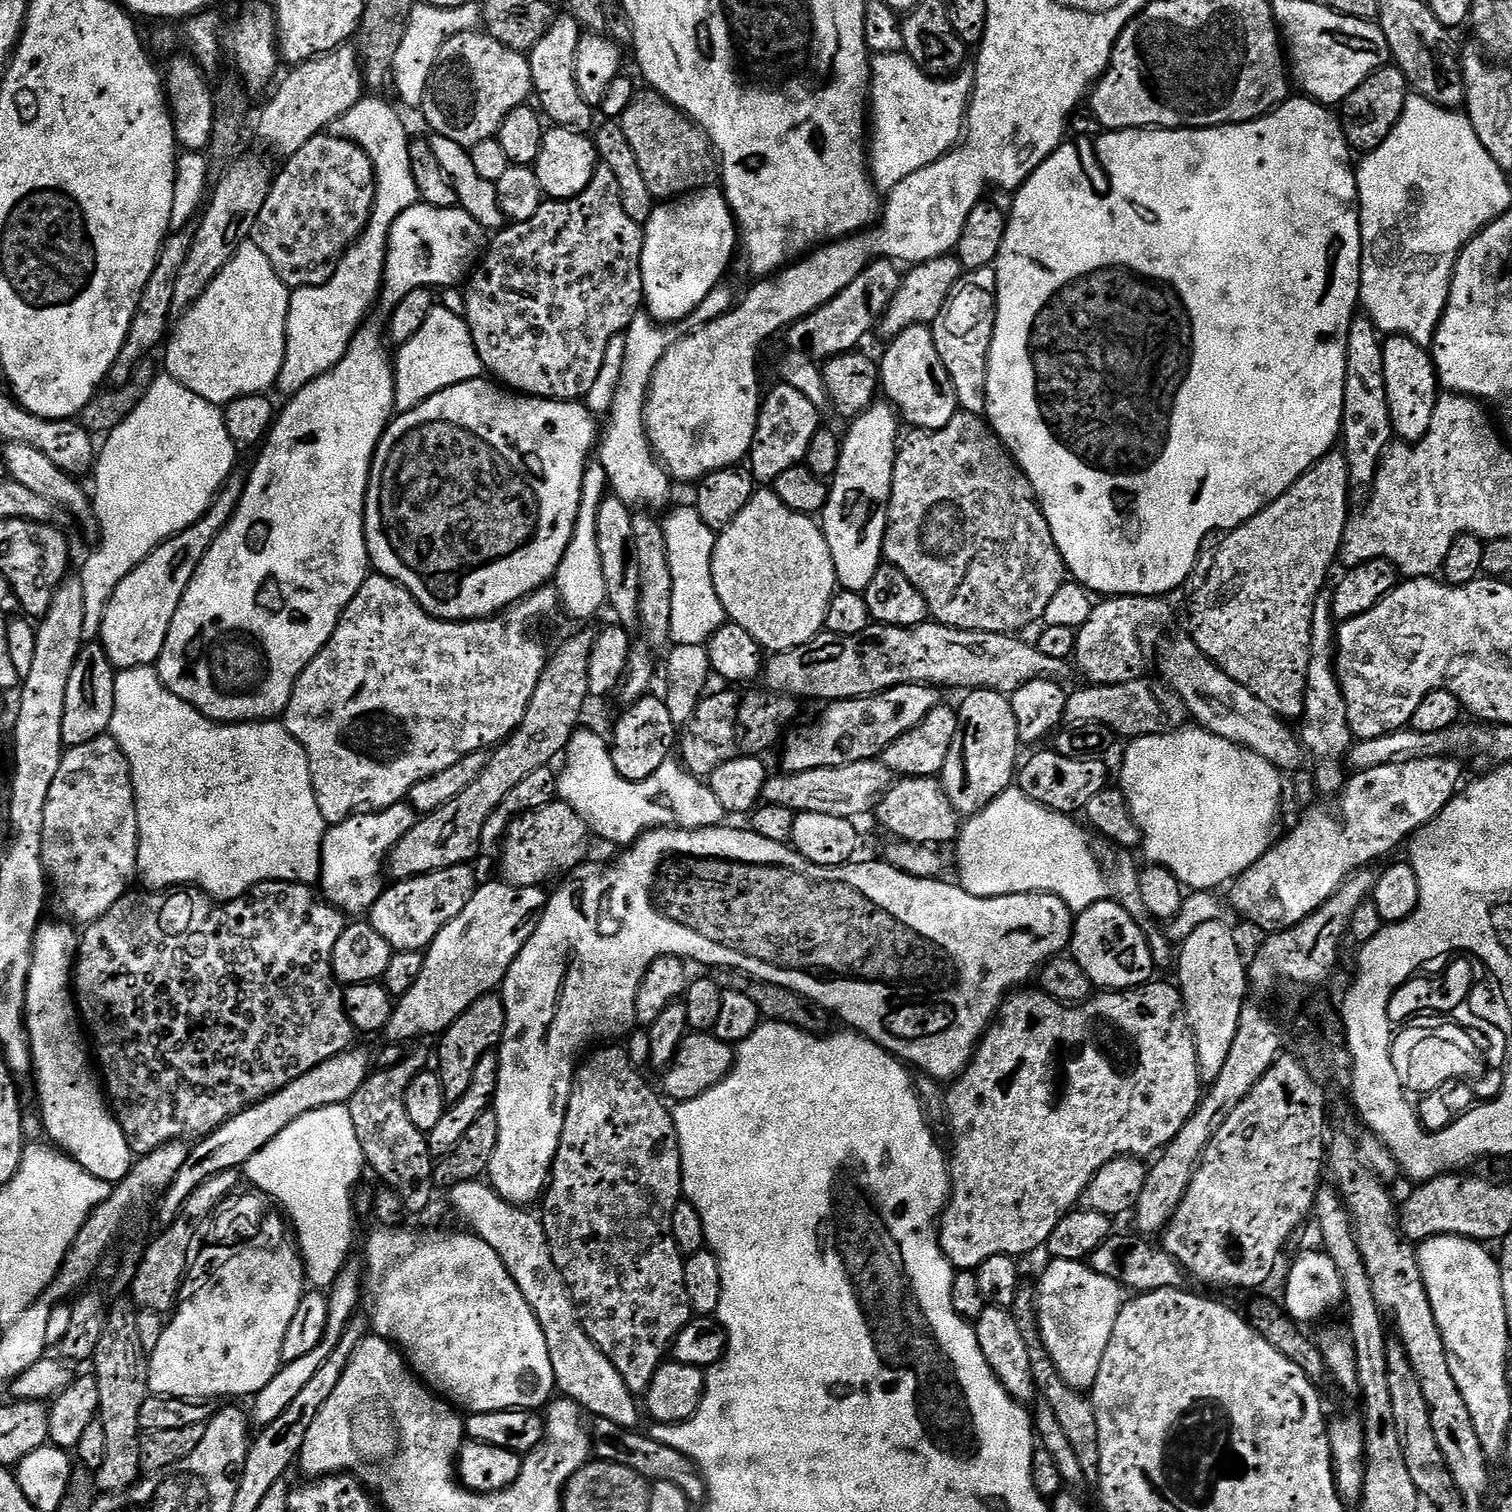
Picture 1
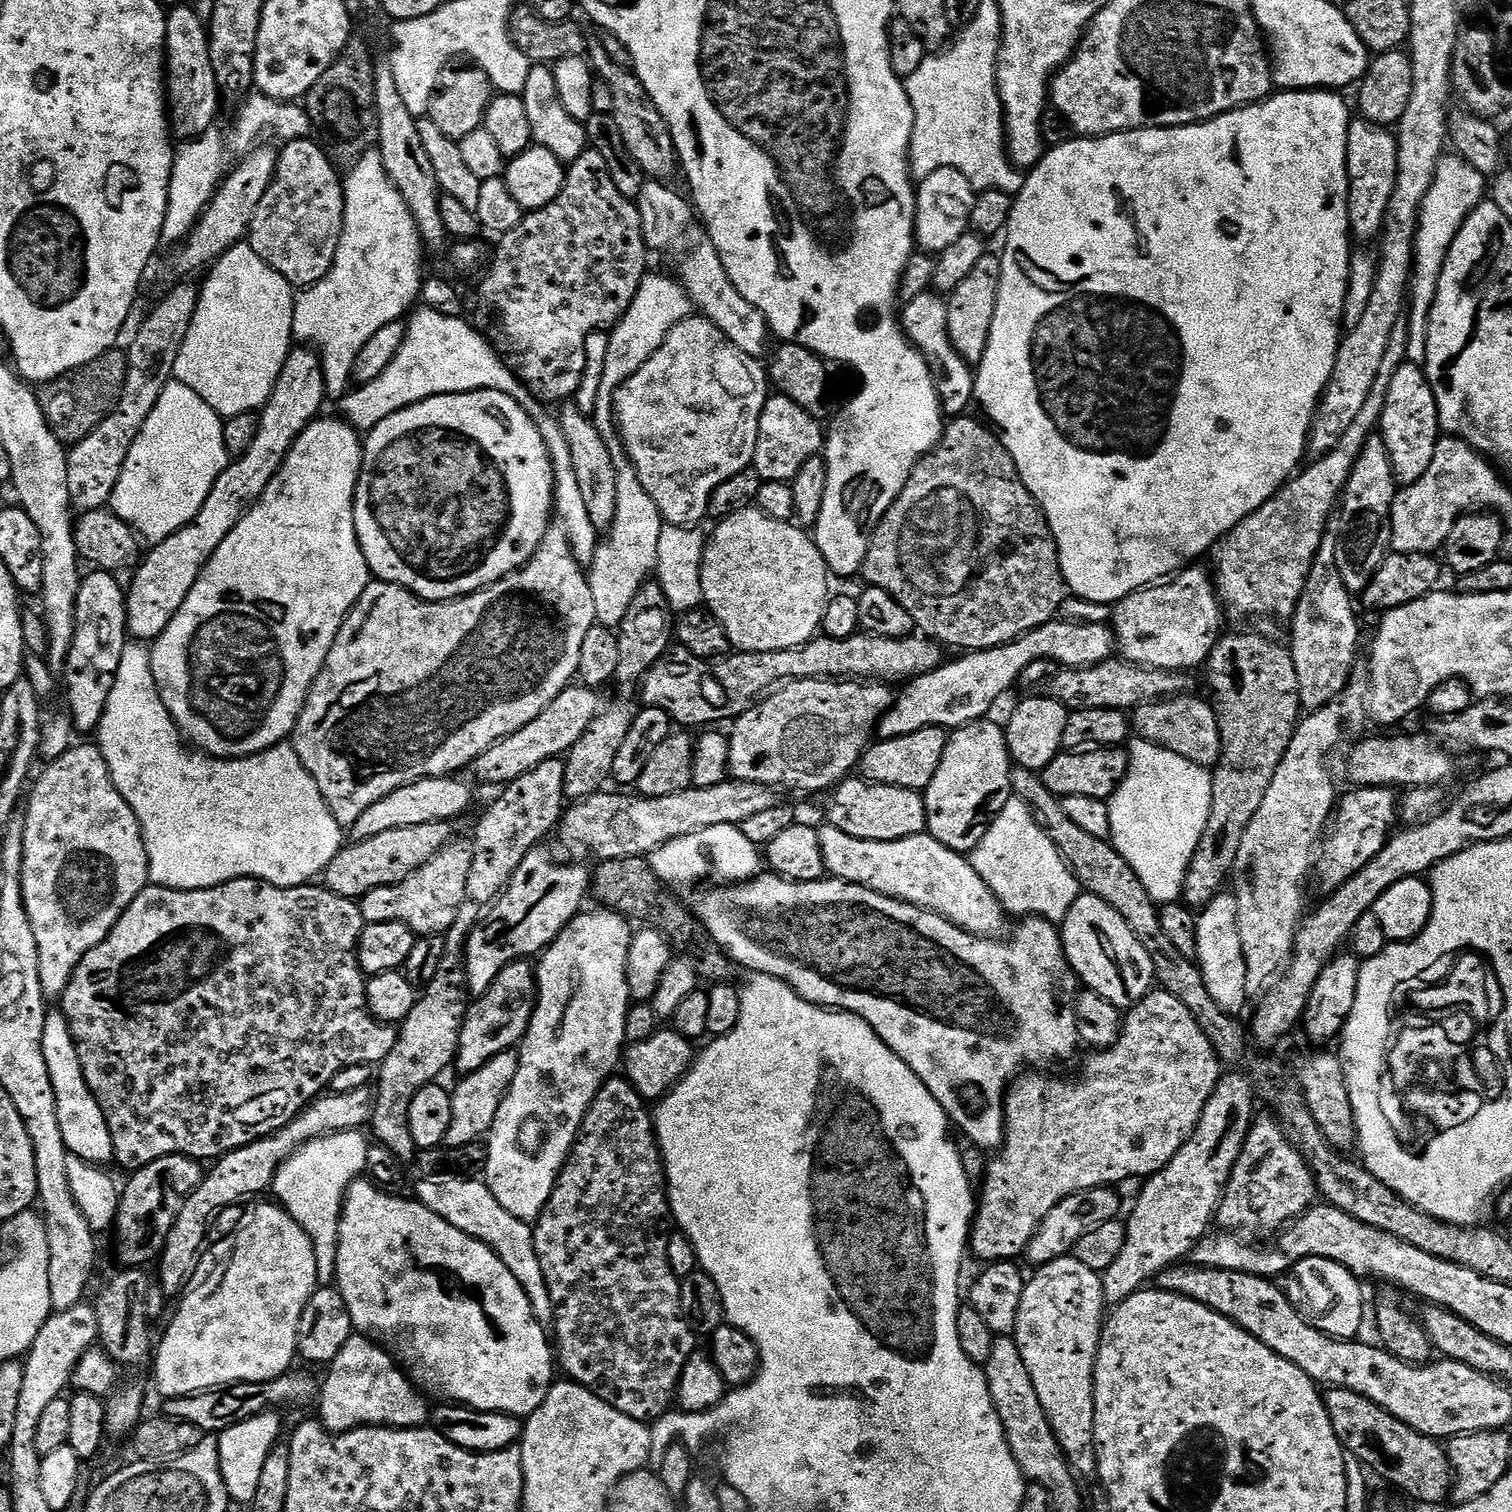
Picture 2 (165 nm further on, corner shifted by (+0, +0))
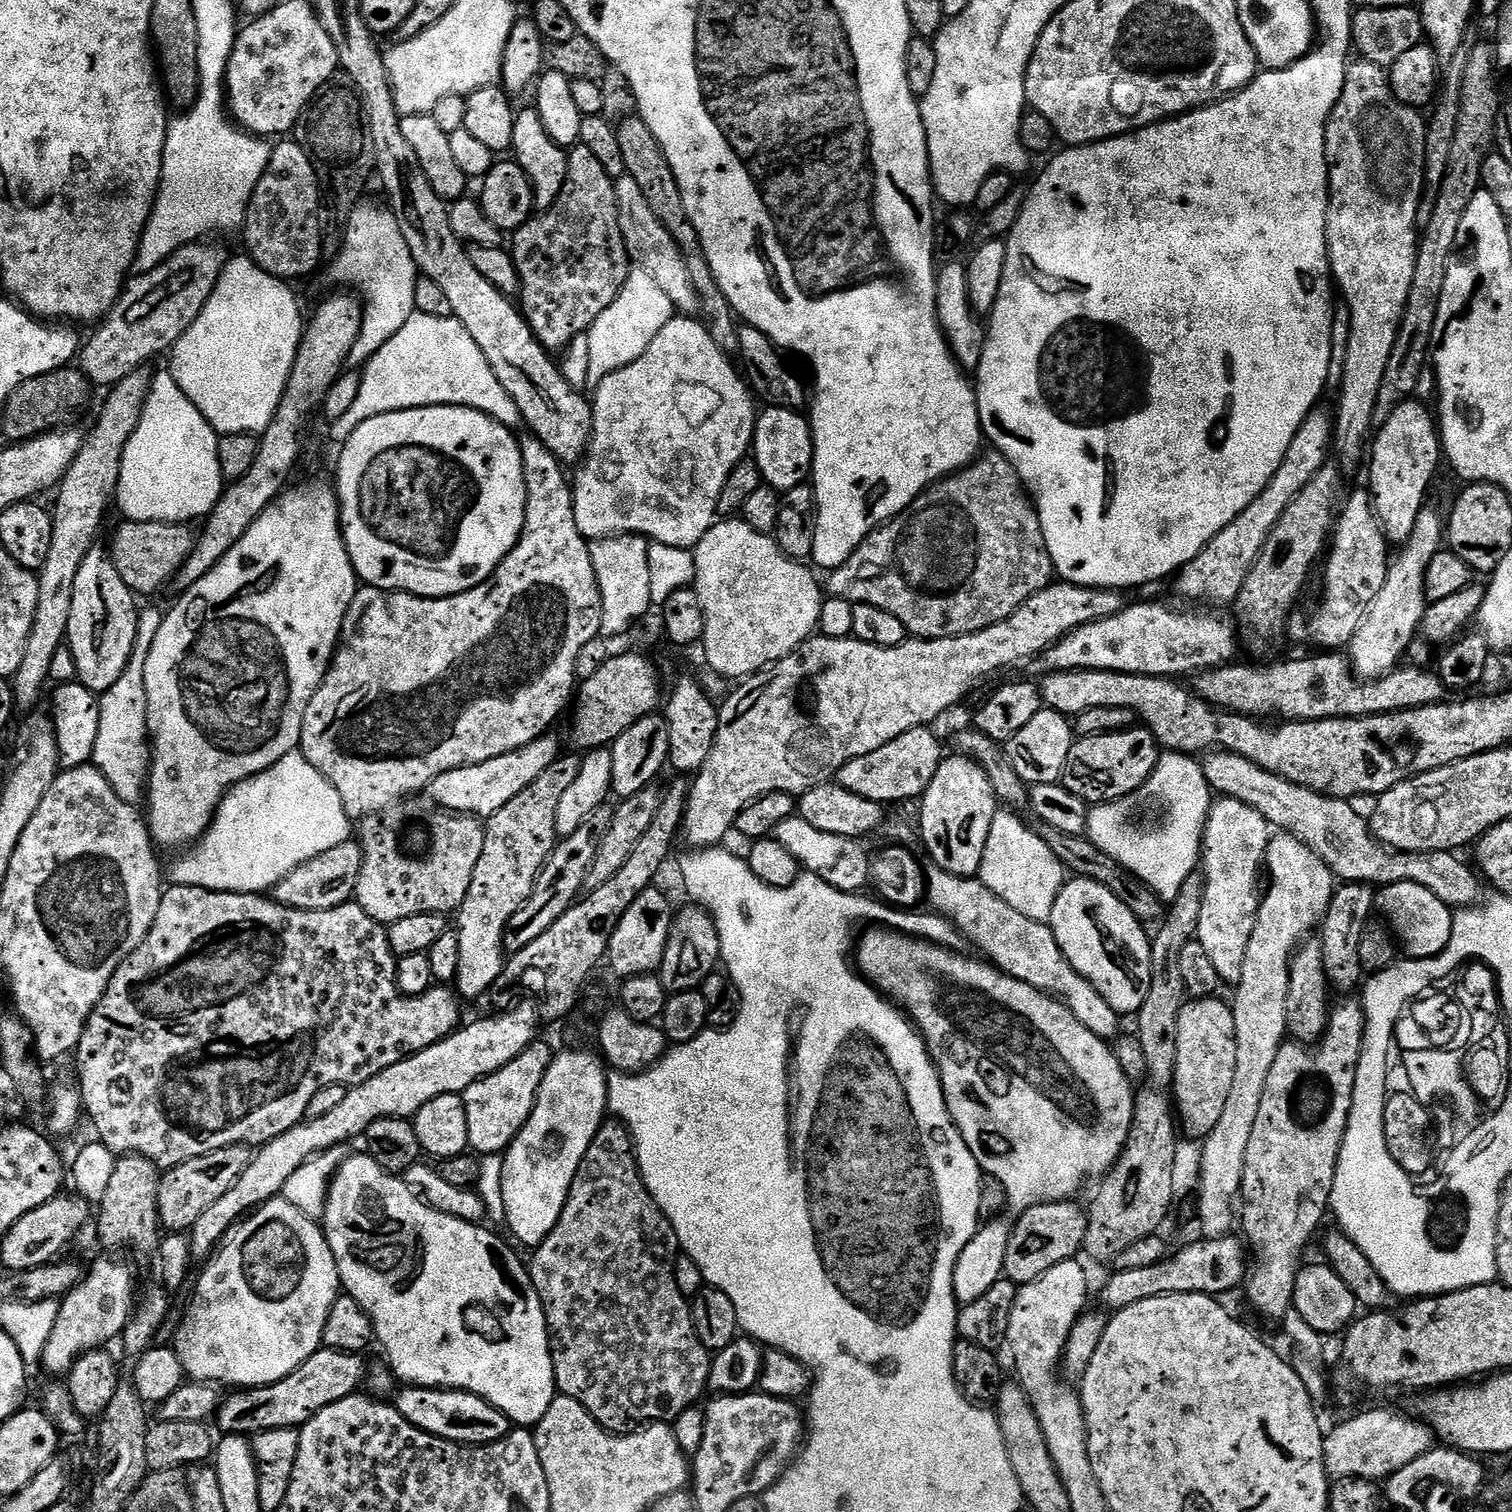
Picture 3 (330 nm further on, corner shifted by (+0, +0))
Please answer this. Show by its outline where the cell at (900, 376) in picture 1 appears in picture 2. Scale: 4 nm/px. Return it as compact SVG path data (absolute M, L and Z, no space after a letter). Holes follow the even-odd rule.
M929 290L902 305L898 312L898 323L908 335L908 341L924 355L945 417L955 418L965 415L971 409L968 407L973 407L976 377L973 365L966 363L954 350L954 342L950 342L950 330L946 326L947 313L947 299L941 293Z

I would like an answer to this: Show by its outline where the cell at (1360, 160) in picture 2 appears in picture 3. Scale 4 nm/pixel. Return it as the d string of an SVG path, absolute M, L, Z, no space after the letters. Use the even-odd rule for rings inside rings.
M1363 58L1357 61L1357 64L1356 61L1349 63L1342 94L1326 126L1328 261L1332 264L1335 287L1339 295L1340 292L1344 295L1343 303L1350 310L1352 323L1348 331L1344 381L1338 386L1340 409L1334 412L1334 452L1340 455L1339 463L1345 469L1354 467L1363 454L1365 457L1366 441L1374 428L1372 418L1378 402L1378 386L1382 386L1382 374L1386 374L1386 362L1390 362L1390 350L1394 350L1406 298L1410 294L1410 282L1414 278L1418 243L1416 215L1424 193L1428 129L1425 117L1417 109L1394 98L1385 69Z

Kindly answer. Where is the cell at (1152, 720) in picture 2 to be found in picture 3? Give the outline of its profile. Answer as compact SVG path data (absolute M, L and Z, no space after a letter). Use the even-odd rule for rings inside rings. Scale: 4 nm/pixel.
M1213 750L1203 757L1202 767L1206 782L1217 797L1246 802L1246 806L1258 810L1273 829L1298 838L1298 842L1314 850L1333 877L1341 881L1373 886L1414 882L1426 886L1434 898L1453 910L1473 907L1481 899L1479 875L1471 865L1464 865L1455 851L1398 852L1387 848L1373 836L1369 821L1365 817L1363 820L1347 799L1292 784L1233 752Z

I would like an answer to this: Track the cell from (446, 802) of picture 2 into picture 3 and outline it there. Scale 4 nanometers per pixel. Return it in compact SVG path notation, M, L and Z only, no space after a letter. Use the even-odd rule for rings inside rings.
M545 734L514 750L510 754L502 754L498 758L490 758L486 762L478 762L470 766L462 766L454 770L446 770L446 774L438 774L434 782L429 784L426 792L431 803L437 808L444 809L445 812L454 812L461 816L474 816L477 818L487 818L493 816L510 798L517 794L522 794L546 766L550 766L561 755L560 740L553 734Z

